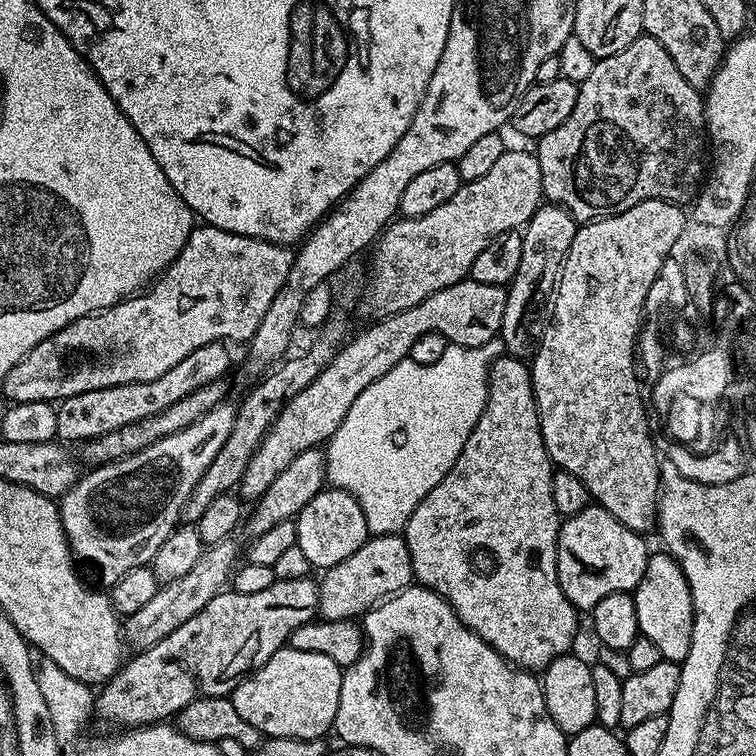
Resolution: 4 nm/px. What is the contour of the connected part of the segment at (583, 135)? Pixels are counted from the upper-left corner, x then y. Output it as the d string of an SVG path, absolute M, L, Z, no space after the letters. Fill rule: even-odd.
M641 34L626 46L626 50L618 50L618 54L599 57L590 70L590 78L583 80L578 86L578 102L574 102L574 111L570 118L550 130L550 134L539 137L537 148L534 148L534 155L538 158L538 166L542 170L542 190L544 200L560 205L567 210L580 224L590 224L593 220L604 220L608 216L617 216L630 206L638 206L638 202L647 200L670 200L674 204L683 205L684 200L691 201L699 193L702 181L706 176L706 125L704 122L704 96L682 78L678 66L674 66L674 58L666 54L666 50L654 39L653 36Z

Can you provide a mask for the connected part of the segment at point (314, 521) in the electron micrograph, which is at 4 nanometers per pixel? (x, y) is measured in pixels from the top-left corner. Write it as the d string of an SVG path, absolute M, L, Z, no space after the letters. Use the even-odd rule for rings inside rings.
M325 487L323 492L314 494L306 506L297 512L296 544L306 554L313 569L327 570L338 566L338 562L346 562L354 550L361 548L370 535L366 526L366 514L362 514L362 506L346 490Z

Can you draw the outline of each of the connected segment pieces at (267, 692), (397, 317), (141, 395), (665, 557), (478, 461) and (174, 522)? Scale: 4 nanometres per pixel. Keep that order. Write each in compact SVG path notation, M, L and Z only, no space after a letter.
M285 646L276 651L260 668L240 681L239 686L230 693L234 702L234 710L254 730L260 732L261 737L271 738L324 738L327 732L333 731L338 714L338 698L342 694L343 671L326 654L310 654L306 650L294 650Z
M465 278L454 286L446 286L446 290L438 290L438 294L430 294L430 298L418 302L418 306L410 306L410 310L402 310L398 314L387 316L385 320L369 323L370 326L365 332L360 332L357 336L355 333L337 352L336 357L329 362L326 370L322 370L322 374L314 378L314 382L310 382L306 390L300 390L294 398L290 398L290 402L286 402L286 406L278 414L276 421L268 428L268 433L264 435L264 441L258 446L254 458L250 458L250 466L246 466L246 474L240 479L238 485L239 495L245 501L259 500L260 495L270 486L270 482L274 482L274 478L278 478L278 474L282 474L282 470L286 470L286 466L290 466L290 462L298 458L298 454L311 448L327 445L334 430L342 426L342 418L346 418L350 406L354 406L354 398L358 398L358 394L362 394L362 390L366 390L370 382L378 382L378 378L382 378L386 370L394 370L398 362L407 360L410 346L414 346L414 342L422 338L422 334L437 332L446 337L449 344L458 346L482 346L486 342L497 339L502 326L502 314L506 314L507 297L507 287L499 284L483 284L477 280Z
M220 342L202 346L198 350L194 350L194 354L188 354L182 362L178 362L178 366L174 366L166 374L162 374L162 378L154 378L154 382L130 382L122 386L106 386L102 390L86 390L86 394L74 394L70 398L59 401L56 404L56 417L58 418L57 437L64 442L69 442L68 440L77 440L77 442L93 440L102 434L110 434L114 430L122 430L122 426L130 426L134 422L142 422L142 418L150 418L154 414L162 414L162 410L174 406L174 402L182 402L182 398L186 398L186 394L192 392L194 387L192 376L204 376L200 378L227 377L228 367L232 364L232 356L224 348L227 347Z
M653 551L646 562L646 574L638 582L634 593L640 635L650 638L658 646L661 660L669 660L681 665L690 654L694 608L690 598L690 588L686 576L682 574L678 562L667 551Z
M511 354L502 355L492 363L492 368L488 371L488 401L484 407L482 418L478 418L470 438L466 438L466 446L462 446L462 450L458 454L458 462L454 462L450 474L446 474L446 478L442 478L442 482L438 482L438 486L434 486L434 490L430 490L430 494L426 494L426 498L422 502L418 502L418 510L414 510L414 514L410 514L410 522L406 522L402 533L406 546L410 550L410 562L415 583L419 587L437 592L441 598L448 601L448 605L456 611L458 618L467 628L472 632L477 632L509 664L525 670L546 669L550 666L550 662L554 662L554 658L569 655L573 651L572 639L576 636L578 609L570 602L570 598L566 598L566 594L562 594L562 586L558 582L556 573L556 543L562 518L554 506L554 494L550 494L553 471L553 462L542 442L542 430L534 402L532 374L529 365L523 359Z
M231 402L214 406L198 422L141 452L85 471L76 485L59 497L60 521L73 557L85 560L104 586L117 584L130 570L151 565L162 542L181 523L194 486L230 438L236 410L237 405Z

